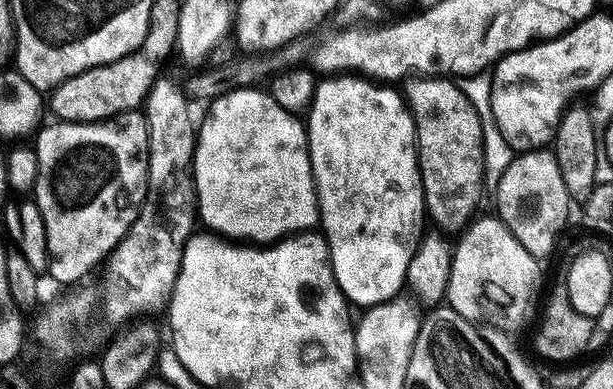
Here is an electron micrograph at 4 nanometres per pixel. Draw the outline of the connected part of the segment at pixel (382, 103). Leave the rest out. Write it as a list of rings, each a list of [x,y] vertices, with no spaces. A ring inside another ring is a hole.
[[[332,75],[321,80],[316,86],[316,94],[306,110],[306,128],[308,130],[308,154],[312,178],[316,184],[316,202],[320,204],[319,228],[328,238],[328,250],[332,260],[334,279],[338,279],[338,287],[344,292],[353,306],[371,307],[381,305],[384,301],[401,296],[408,280],[410,259],[414,259],[414,251],[420,246],[420,239],[426,232],[426,210],[424,208],[424,188],[420,178],[420,161],[416,157],[416,118],[405,98],[395,93],[395,88],[360,75]]]

